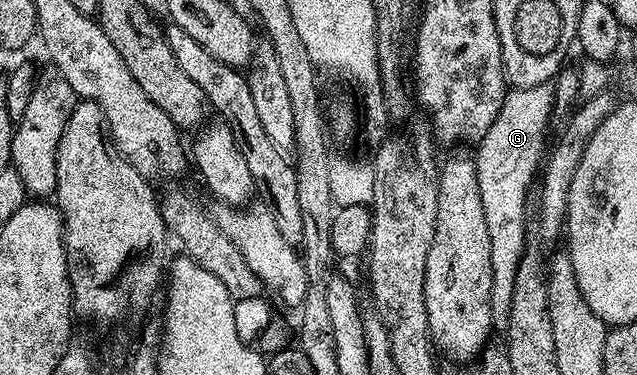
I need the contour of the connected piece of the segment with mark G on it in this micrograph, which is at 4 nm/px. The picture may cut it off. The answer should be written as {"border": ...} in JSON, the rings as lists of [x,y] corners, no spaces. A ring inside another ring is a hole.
{"border":[[[542,84],[529,88],[513,88],[506,94],[501,103],[500,113],[496,121],[488,129],[485,137],[480,139],[474,155],[477,169],[477,185],[480,189],[481,204],[484,207],[485,224],[488,227],[489,249],[492,251],[492,301],[490,312],[493,320],[498,323],[505,322],[510,312],[513,282],[516,281],[516,269],[519,268],[520,257],[527,246],[526,240],[526,201],[528,191],[537,173],[541,168],[546,146],[546,131],[552,115],[552,109],[556,107],[554,90],[551,84]]]}

